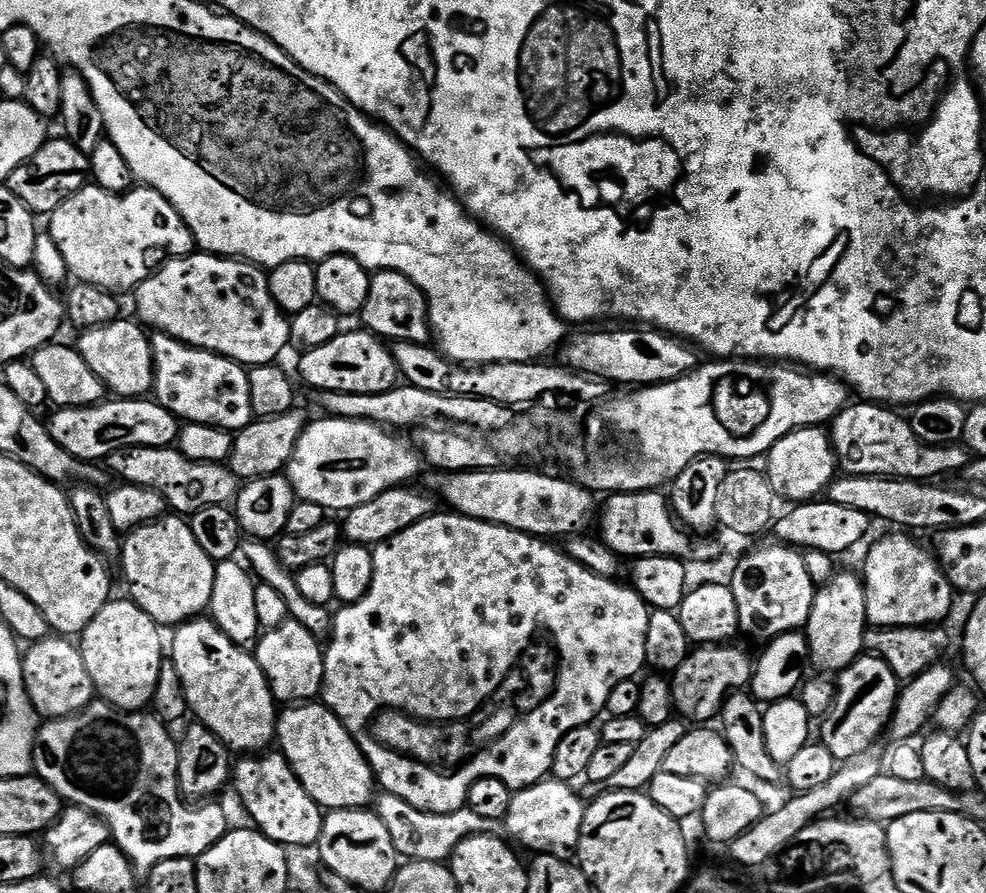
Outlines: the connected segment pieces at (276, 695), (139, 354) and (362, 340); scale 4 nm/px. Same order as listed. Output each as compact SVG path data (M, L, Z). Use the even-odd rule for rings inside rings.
M294 619L283 620L276 628L267 629L254 645L254 655L262 674L266 674L272 697L281 705L312 702L324 690L324 648L321 641Z
M135 319L132 320L112 320L101 328L86 328L79 333L80 356L86 362L86 366L90 366L94 374L98 374L105 389L116 398L147 397L153 391L152 383L156 377L149 333Z
M367 330L360 332L341 331L340 335L330 338L317 348L307 349L300 360L300 376L309 384L316 388L317 393L321 392L345 392L346 394L382 394L397 387L398 369L396 359L392 357L392 348L381 337L375 336Z

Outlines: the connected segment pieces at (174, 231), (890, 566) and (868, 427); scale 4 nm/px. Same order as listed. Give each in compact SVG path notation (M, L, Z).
M97 186L78 190L47 217L48 232L59 259L66 262L69 277L93 284L109 294L131 293L167 260L190 256L194 241L184 219L147 186L136 186L123 195Z
M900 534L904 536L884 536L872 549L868 552L868 557L864 560L864 572L862 571L862 579L864 582L864 593L866 594L866 614L868 615L868 623L874 628L926 628L929 626L939 625L940 620L944 620L952 612L952 595L954 589L952 583L949 582L947 574L944 573L943 568L940 567L937 557L931 551L928 552L916 540L911 540L911 535Z
M852 402L849 403L847 408L842 409L841 412L830 421L830 439L832 448L836 452L836 462L839 471L845 476L891 476L893 478L936 478L939 472L956 472L959 470L967 469L970 463L970 453L967 448L960 444L947 444L946 446L934 446L922 442L922 438L918 438L918 434L914 434L912 427L908 425L907 419L902 415L899 416L899 411L893 410L891 407L875 402Z

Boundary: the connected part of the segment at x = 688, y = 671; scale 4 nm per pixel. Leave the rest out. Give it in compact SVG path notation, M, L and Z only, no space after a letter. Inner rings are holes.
M736 642L697 647L688 655L686 662L682 662L682 666L678 666L678 670L671 673L670 695L673 709L690 722L715 721L729 695L751 685L753 667L753 653L739 648Z

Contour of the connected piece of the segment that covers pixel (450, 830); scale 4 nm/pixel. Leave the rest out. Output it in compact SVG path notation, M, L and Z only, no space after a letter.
M389 792L375 797L374 811L382 818L382 822L386 822L386 830L390 830L390 839L396 847L397 857L405 861L426 860L443 863L451 857L453 849L468 836L503 837L507 833L507 823L504 820L479 817L466 806L450 814L434 814L418 810L410 806L410 802Z

